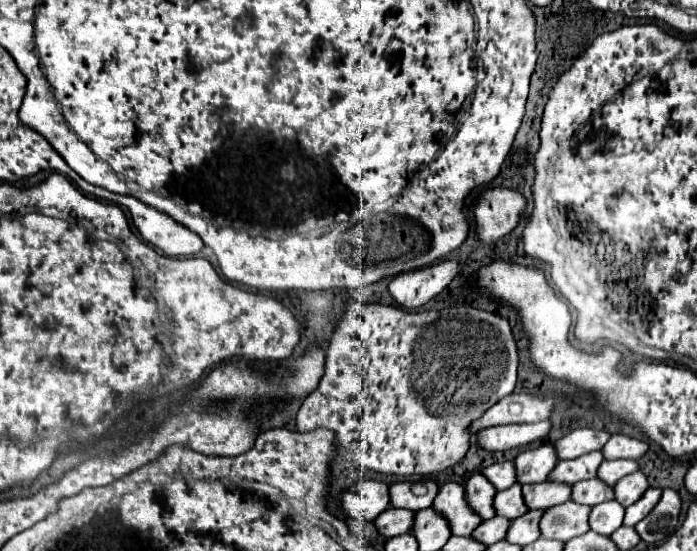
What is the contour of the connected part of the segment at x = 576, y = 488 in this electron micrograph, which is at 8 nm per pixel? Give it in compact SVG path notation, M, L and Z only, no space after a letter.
M589 479L589 481L581 481L573 485L573 495L571 499L575 503L583 503L583 505L597 505L609 499L615 499L615 491L611 485L603 483L601 479Z

